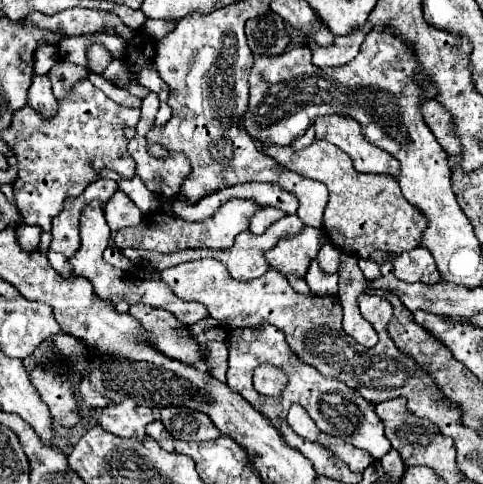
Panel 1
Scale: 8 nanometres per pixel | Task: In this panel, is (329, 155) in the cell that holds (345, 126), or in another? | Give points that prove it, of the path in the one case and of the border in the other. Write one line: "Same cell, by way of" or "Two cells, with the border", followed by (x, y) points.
Two cells, with the border (316, 139), (327, 141), (341, 149), (344, 153), (347, 153), (353, 161), (354, 169), (360, 173), (384, 174), (397, 178)

